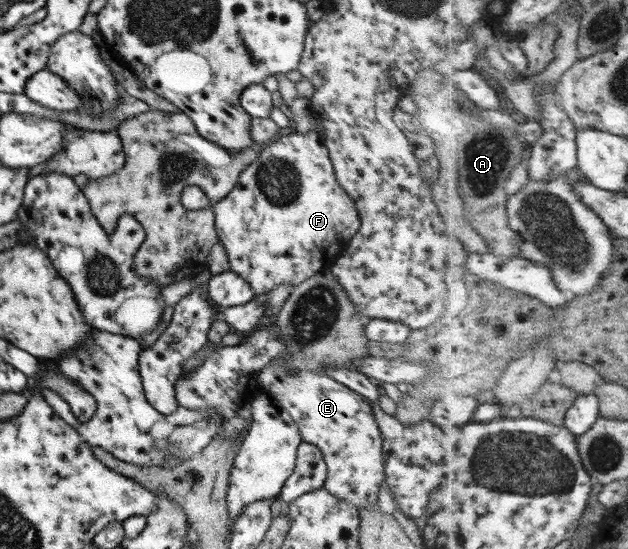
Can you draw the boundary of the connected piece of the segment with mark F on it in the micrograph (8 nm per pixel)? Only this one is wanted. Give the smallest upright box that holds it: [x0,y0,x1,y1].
[211,109,360,298]

